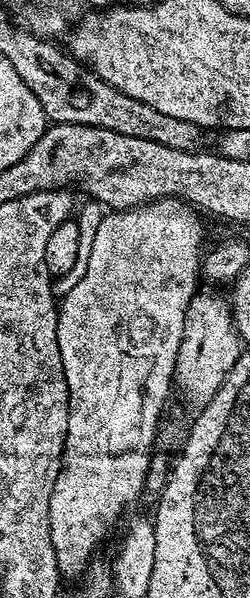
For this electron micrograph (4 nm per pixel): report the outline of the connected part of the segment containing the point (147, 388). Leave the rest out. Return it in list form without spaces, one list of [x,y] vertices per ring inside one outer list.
[[[160,199],[133,209],[108,212],[97,227],[85,277],[77,283],[73,291],[69,291],[58,302],[57,343],[61,347],[61,363],[65,367],[65,379],[69,387],[69,427],[63,448],[63,468],[57,475],[57,483],[53,483],[53,495],[49,499],[49,527],[53,539],[53,551],[57,555],[57,567],[64,578],[79,579],[84,576],[85,570],[92,564],[90,561],[95,548],[106,539],[107,532],[118,523],[123,508],[133,504],[142,493],[145,493],[147,472],[151,469],[153,456],[151,448],[155,445],[155,432],[159,429],[159,416],[163,413],[163,404],[166,403],[167,396],[173,393],[175,360],[185,331],[185,311],[189,307],[192,295],[197,292],[195,277],[197,281],[201,273],[199,244],[203,241],[203,233],[199,230],[199,225],[192,214],[194,215],[194,212],[185,208],[184,202],[179,199],[172,203]]]

